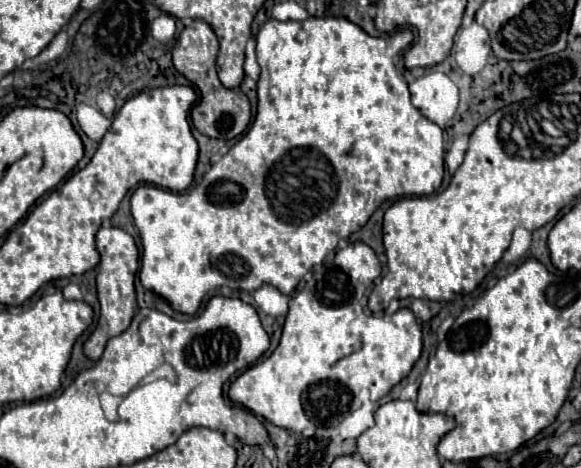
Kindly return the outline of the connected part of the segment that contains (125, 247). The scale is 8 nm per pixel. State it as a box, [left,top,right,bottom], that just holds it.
[84,228,139,360]

